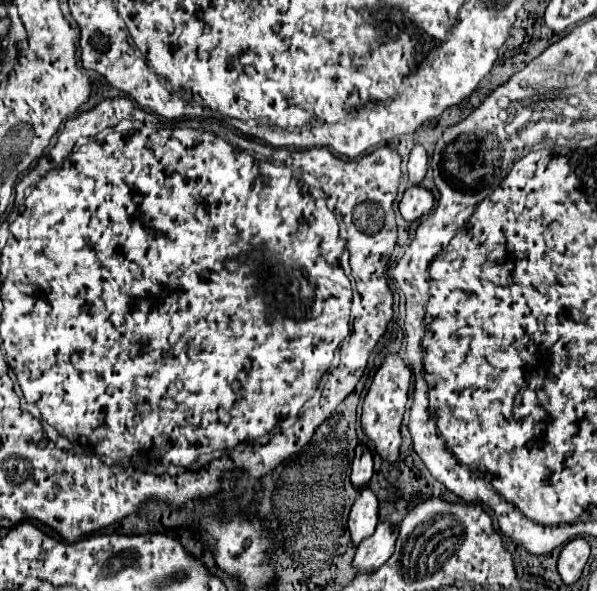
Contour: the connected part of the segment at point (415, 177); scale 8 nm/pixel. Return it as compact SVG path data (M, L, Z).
M415 146L411 150L407 166L409 166L409 182L413 186L419 186L427 174L427 152L423 146Z

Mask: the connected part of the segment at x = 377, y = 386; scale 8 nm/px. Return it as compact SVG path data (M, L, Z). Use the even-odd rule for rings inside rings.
M387 356L381 364L381 368L375 372L373 384L365 396L363 402L363 414L361 414L361 426L367 434L369 442L373 444L375 452L381 456L381 460L389 464L399 462L399 448L401 448L401 420L407 404L407 390L411 382L411 370L403 364L399 356Z

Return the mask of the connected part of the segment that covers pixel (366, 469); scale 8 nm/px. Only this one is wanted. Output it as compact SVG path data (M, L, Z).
M359 444L355 448L355 460L353 460L353 466L351 466L351 484L361 492L363 488L367 488L371 474L373 474L371 452L365 446Z

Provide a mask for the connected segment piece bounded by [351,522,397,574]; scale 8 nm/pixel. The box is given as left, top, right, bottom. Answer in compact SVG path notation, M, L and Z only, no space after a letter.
M381 522L375 534L365 538L357 548L351 560L355 574L369 574L375 572L379 566L383 566L387 558L393 554L395 538L397 538L397 528L391 528L389 524Z

